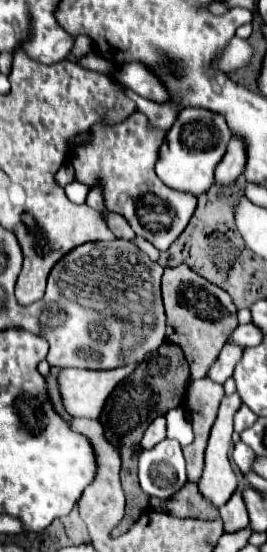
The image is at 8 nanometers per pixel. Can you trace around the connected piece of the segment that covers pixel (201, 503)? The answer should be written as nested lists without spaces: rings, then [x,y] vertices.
[[[186,483],[174,497],[162,501],[162,499],[152,499],[150,505],[156,511],[166,511],[174,517],[194,517],[194,519],[218,519],[218,509],[210,505],[198,491],[196,483]]]

